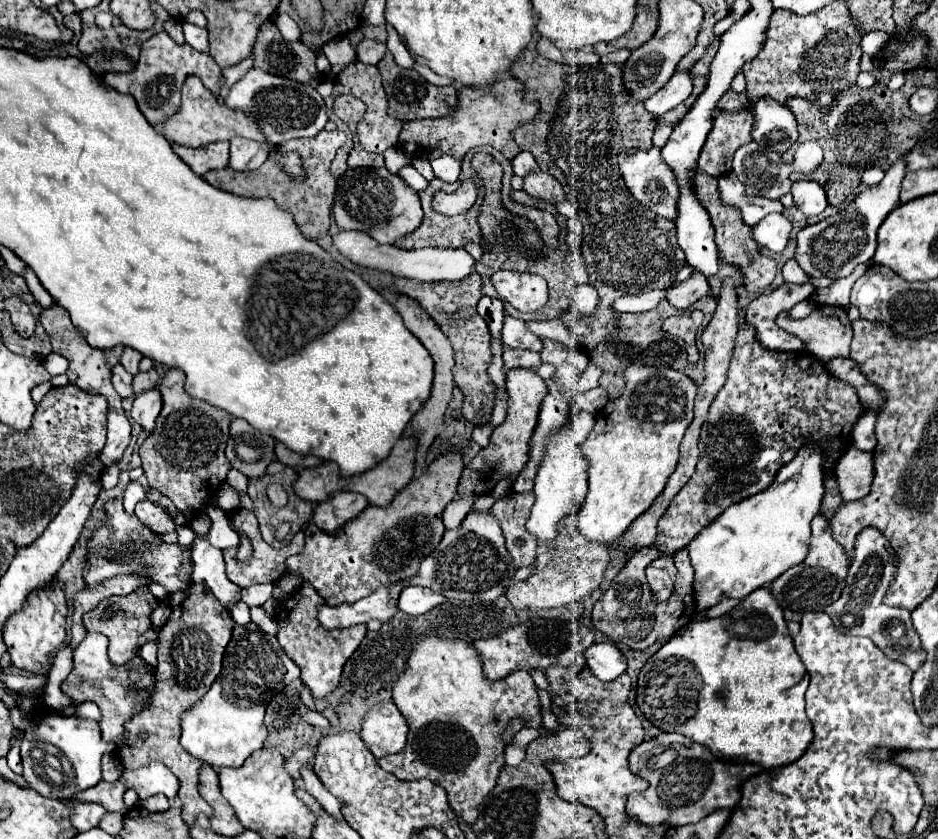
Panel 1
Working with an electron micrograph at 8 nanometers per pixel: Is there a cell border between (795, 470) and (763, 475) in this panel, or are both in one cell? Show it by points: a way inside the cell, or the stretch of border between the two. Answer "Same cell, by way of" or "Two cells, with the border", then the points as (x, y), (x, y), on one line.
Two cells, with the border (747, 498), (771, 486), (777, 477), (778, 471), (785, 464), (791, 462), (797, 455), (797, 452), (807, 445)

